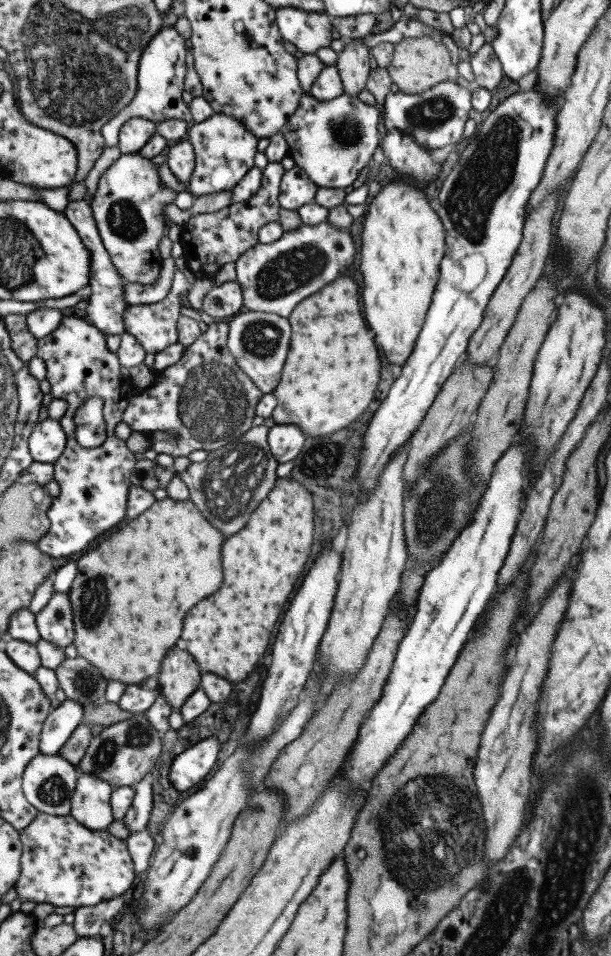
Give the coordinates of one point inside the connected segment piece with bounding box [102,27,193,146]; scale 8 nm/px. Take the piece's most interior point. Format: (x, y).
(161, 76)

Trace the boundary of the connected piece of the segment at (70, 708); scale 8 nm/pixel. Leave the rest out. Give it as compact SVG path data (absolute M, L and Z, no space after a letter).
M66 698L45 721L40 752L49 756L58 754L71 734L84 722L84 706Z

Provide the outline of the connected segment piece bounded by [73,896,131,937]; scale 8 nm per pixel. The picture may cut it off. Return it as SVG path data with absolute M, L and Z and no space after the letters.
M118 896L115 900L106 900L98 905L79 907L73 912L73 926L81 937L97 936L105 924L123 912L125 904L131 904L129 896Z

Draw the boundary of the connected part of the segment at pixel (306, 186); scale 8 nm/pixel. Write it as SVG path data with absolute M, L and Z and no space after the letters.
M295 165L283 176L280 190L282 208L297 211L305 204L315 202L319 188L303 168Z

